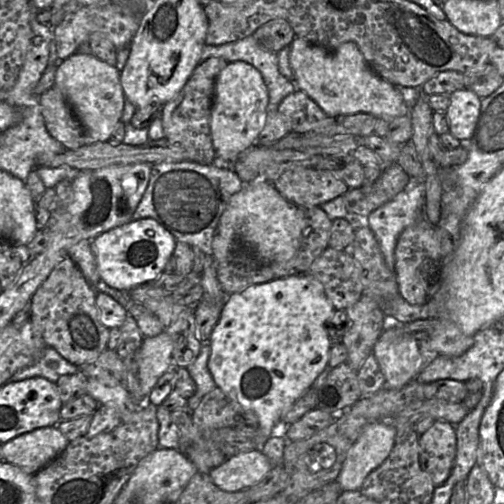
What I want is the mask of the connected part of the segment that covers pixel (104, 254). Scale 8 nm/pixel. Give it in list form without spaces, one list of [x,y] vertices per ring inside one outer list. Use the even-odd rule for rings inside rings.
[[[152,218],[131,220],[91,240],[100,279],[122,292],[128,292],[135,286],[157,279],[164,272],[175,246],[174,236]]]

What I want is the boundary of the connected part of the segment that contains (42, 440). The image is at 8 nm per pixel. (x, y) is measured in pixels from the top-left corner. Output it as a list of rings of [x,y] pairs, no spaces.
[[[57,426],[42,427],[2,444],[2,454],[7,463],[34,475],[58,457],[68,443]]]

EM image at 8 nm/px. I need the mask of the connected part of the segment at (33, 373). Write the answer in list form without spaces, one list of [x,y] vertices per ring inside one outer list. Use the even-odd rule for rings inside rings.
[[[46,347],[35,364],[17,371],[9,381],[42,377],[57,383],[61,376],[75,374],[77,371],[79,371],[77,365],[67,361],[55,349]]]

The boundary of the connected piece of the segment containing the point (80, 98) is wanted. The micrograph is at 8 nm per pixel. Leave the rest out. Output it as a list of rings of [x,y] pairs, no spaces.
[[[74,53],[57,64],[54,86],[64,96],[85,135],[85,144],[107,142],[120,120],[125,96],[120,84],[120,71],[92,54]]]

